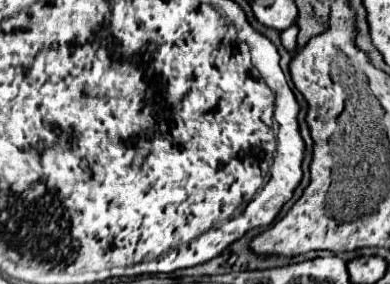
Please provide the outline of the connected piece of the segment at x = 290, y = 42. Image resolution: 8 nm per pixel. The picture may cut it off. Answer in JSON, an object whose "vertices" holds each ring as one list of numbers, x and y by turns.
{"vertices":[[297,24,289,26,287,30,283,30,283,34,281,34,281,44,285,46,287,52,295,52,295,50,297,50,297,32,299,32]]}

